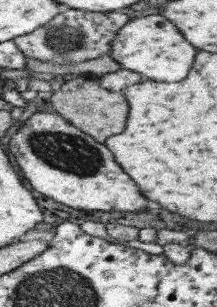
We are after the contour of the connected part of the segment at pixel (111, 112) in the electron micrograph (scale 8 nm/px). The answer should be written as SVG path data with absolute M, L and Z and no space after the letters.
M79 74L70 81L56 85L50 97L51 107L55 113L60 113L69 123L73 123L95 140L106 143L110 136L121 134L127 128L129 102L123 92L111 92L101 86L100 80L86 74Z

